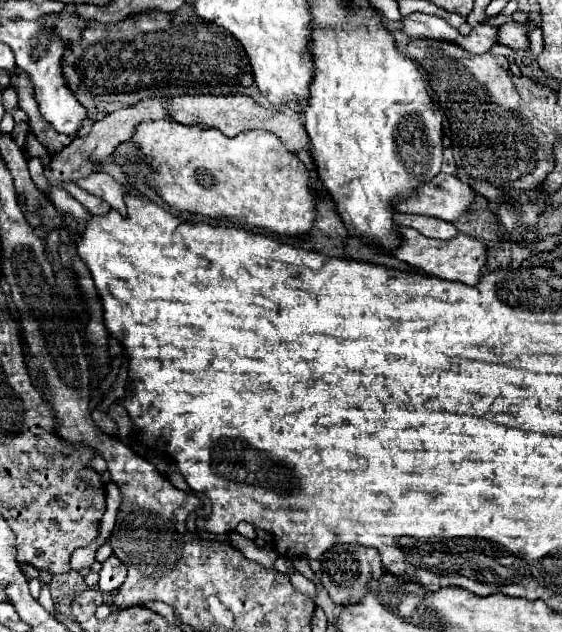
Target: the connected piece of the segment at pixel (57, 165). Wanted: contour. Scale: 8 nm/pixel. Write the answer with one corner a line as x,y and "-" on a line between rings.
144,98
134,106
126,106
122,110
116,110
112,114
106,114
102,120
94,122
92,132
86,138
78,138
74,140
74,144
70,144
70,148
66,148
60,156
52,158
52,166
50,170
44,170
46,178
50,180
52,186
60,186
62,180
72,180
76,182
82,176
90,174
90,168
94,168
96,162
102,162
108,154
114,152
114,148
122,142
128,142
132,138
132,132
136,128
136,124
140,124
142,120
160,120
160,118
168,118
170,116
170,106
168,106
168,98

